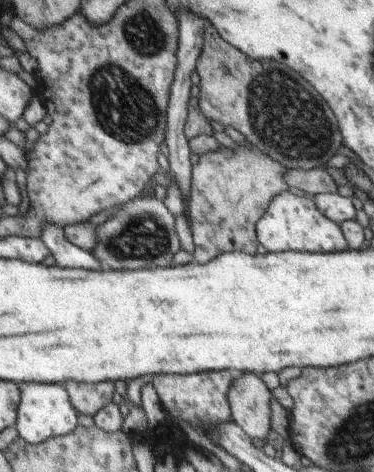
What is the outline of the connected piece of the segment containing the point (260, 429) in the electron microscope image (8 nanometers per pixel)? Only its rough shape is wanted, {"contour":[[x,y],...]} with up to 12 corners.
{"contour":[[252,372],[229,388],[230,418],[251,438],[266,439],[270,390]]}

